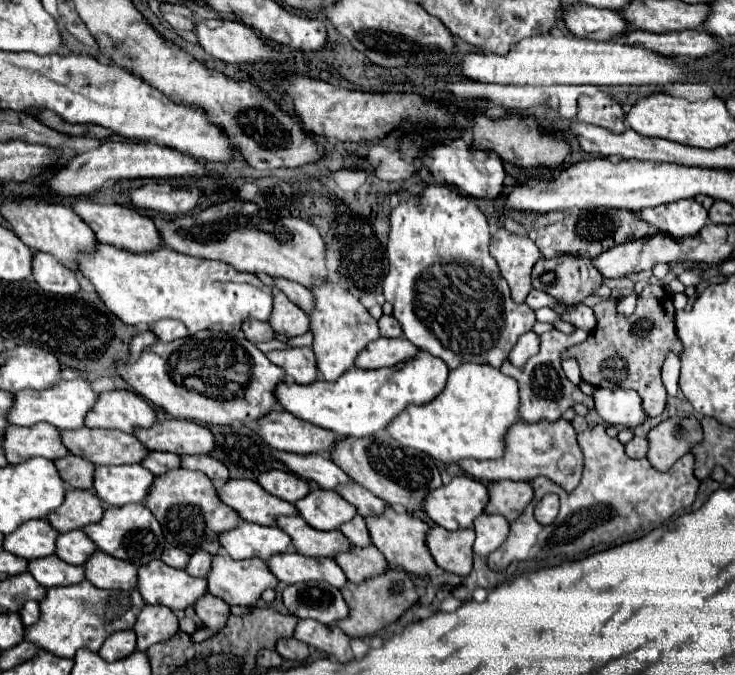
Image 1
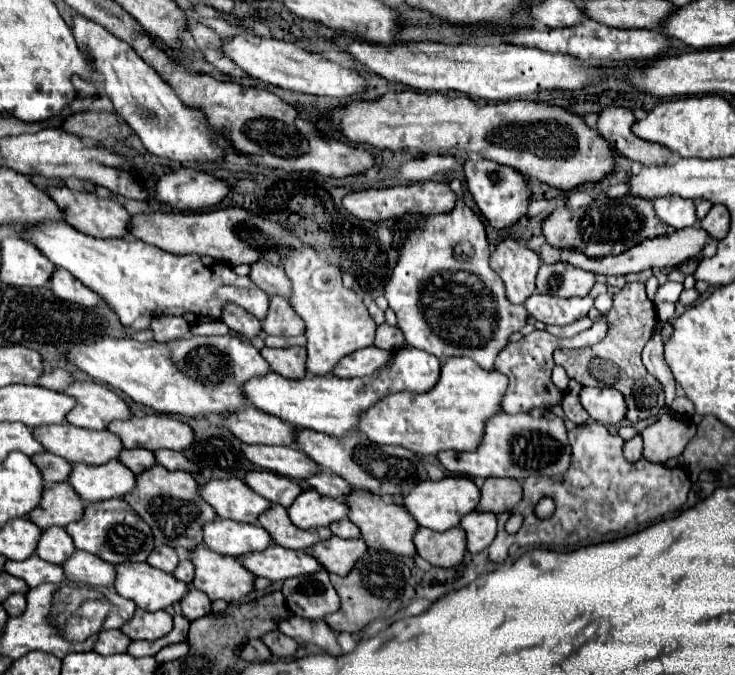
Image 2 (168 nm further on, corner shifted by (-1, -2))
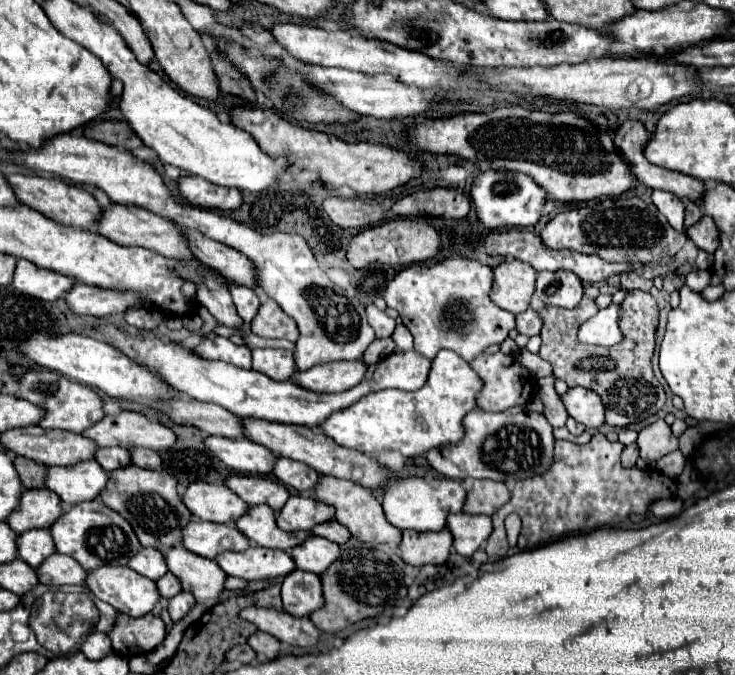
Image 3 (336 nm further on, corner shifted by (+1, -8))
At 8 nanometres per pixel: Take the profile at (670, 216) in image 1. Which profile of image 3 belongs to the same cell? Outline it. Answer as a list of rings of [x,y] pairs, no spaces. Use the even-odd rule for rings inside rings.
[[[654,190],[652,200],[654,200],[656,208],[668,218],[670,226],[674,230],[682,232],[684,230],[684,202],[668,190]]]

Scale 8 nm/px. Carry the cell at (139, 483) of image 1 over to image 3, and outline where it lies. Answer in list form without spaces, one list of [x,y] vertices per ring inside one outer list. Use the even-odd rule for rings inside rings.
[[[96,460],[78,462],[74,466],[48,466],[46,470],[46,488],[56,492],[68,506],[94,500],[106,482],[108,472],[104,472]]]

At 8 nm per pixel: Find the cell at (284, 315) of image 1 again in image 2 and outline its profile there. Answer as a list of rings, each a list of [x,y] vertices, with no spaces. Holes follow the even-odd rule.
[[[280,296],[270,298],[270,310],[262,320],[262,330],[272,336],[300,336],[304,334],[304,322],[290,308],[290,302]]]

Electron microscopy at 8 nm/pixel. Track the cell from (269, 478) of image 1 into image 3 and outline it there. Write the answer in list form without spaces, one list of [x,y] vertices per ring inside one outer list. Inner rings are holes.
[[[228,476],[226,486],[234,494],[238,494],[248,506],[268,504],[276,512],[286,504],[290,496],[284,484],[262,476]]]

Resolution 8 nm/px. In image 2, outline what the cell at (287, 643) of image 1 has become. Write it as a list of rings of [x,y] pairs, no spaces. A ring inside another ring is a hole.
[[[278,630],[264,634],[262,642],[270,648],[270,652],[272,652],[276,658],[290,658],[290,656],[294,656],[294,652],[298,650],[296,640],[292,640],[290,636],[284,636],[284,634],[278,632]]]

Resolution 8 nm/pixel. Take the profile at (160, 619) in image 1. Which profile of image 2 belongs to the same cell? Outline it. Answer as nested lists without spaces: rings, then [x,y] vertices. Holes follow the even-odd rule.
[[[136,610],[136,616],[122,626],[130,640],[158,640],[172,630],[172,616],[166,610]]]

